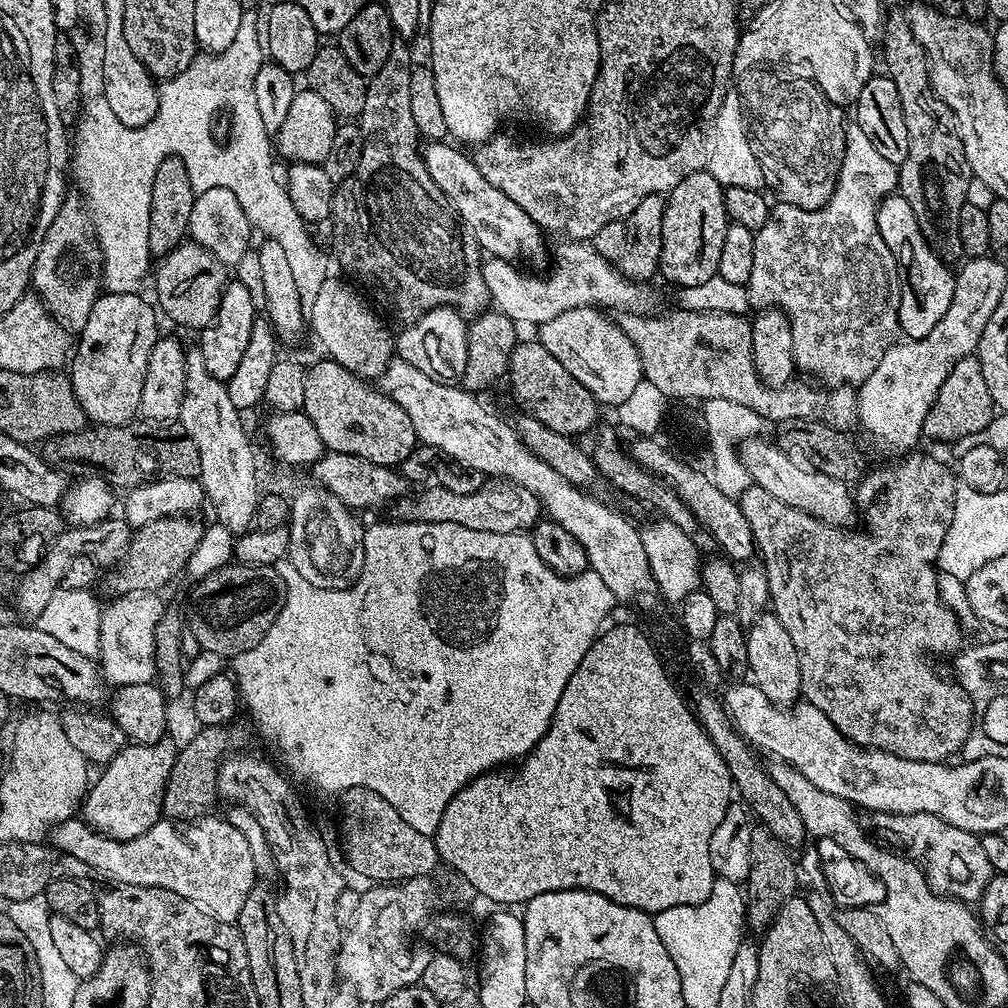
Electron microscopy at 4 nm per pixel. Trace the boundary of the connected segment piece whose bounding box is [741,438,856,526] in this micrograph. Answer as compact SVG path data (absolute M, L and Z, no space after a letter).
M757 438L745 440L741 444L743 448L748 448L748 464L745 468L753 483L762 486L768 494L773 495L780 502L794 506L795 509L800 509L827 524L846 526L852 522L850 520L856 514L855 501L845 481L830 478L829 475L821 472L814 472L788 456L779 445L764 441Z

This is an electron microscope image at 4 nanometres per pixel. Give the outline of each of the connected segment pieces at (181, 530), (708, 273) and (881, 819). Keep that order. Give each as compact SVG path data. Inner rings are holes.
M177 514L165 516L162 520L152 520L148 524L139 525L127 556L124 557L116 576L117 593L133 592L134 590L160 590L167 580L183 573L187 560L198 546L204 528L196 525L194 521L187 520L187 515Z
M701 170L682 178L682 182L667 193L664 202L659 275L664 275L680 288L705 284L710 277L717 275L720 243L724 241L724 229L728 223L724 188L711 172Z
M874 812L867 818L867 827L885 845L906 854L918 865L937 896L961 902L979 901L994 873L977 833L958 830L958 826L950 826L950 822L942 822L934 814L895 816L893 812Z

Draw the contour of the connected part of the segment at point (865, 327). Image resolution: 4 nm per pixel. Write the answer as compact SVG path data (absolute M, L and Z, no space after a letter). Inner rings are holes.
M855 127L852 132L844 136L842 144L842 153L839 159L839 168L833 183L832 193L828 197L828 201L818 209L803 209L791 205L790 203L775 203L775 207L769 211L762 227L753 235L752 241L752 264L751 274L747 282L748 302L749 305L756 310L762 308L777 307L781 312L786 314L788 325L791 328L791 338L793 339L794 366L800 369L809 377L814 376L819 383L829 387L859 387L866 378L870 378L875 367L882 362L882 357L886 354L886 350L892 348L900 334L900 323L897 318L897 310L900 306L900 289L901 279L898 260L893 252L885 244L885 240L881 236L881 232L877 228L876 212L879 208L879 202L892 193L897 191L899 187L899 167L888 162L883 158L878 150L874 149L873 143L860 128Z

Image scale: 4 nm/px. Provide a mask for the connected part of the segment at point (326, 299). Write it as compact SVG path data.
M325 275L321 289L310 306L310 326L326 348L331 359L338 362L353 375L363 379L377 379L394 354L392 334L382 326L377 316L365 302L342 279Z

